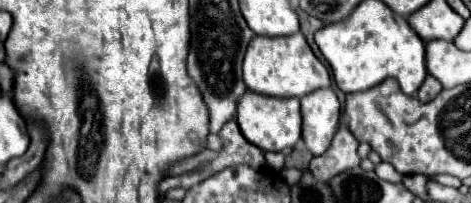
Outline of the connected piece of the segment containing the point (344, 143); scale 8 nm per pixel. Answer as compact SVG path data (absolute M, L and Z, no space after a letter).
M341 116L341 126L339 126L327 154L313 158L309 172L313 174L315 180L327 182L327 178L331 178L331 174L339 174L343 170L349 170L351 166L359 166L361 156L357 154L357 146L359 146L359 142L355 140L353 132L349 130L347 118Z

